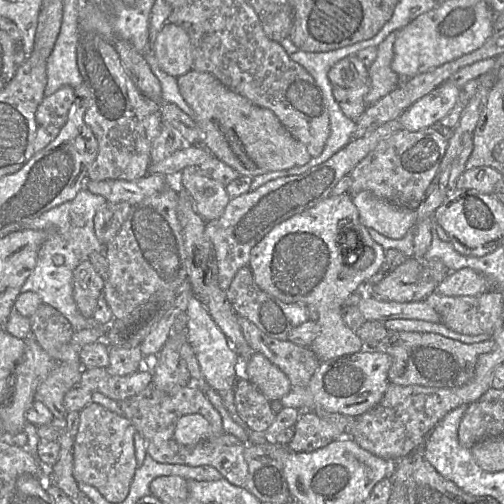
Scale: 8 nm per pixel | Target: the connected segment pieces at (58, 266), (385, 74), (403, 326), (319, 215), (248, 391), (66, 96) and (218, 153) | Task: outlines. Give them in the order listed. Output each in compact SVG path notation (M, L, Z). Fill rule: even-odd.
M83 187L71 201L65 202L57 207L54 207L39 217L31 220L27 223L25 229L35 229L35 230L46 230L52 232L52 235L41 245L38 251L37 263L26 279L25 283L21 288L21 292L32 291L37 293L42 299L43 303L49 304L55 309L57 309L63 316L69 320L75 331L80 331L83 329L88 329L92 327L107 327L100 326L94 319L84 317L77 308L76 302L73 297L73 272L74 269L83 261L89 260L89 256L92 252L105 253L107 246L102 244L94 230L94 216L99 208L104 206L108 201L96 194L92 194L85 187Z
M398 31L391 32L377 46L376 58L368 67L369 90L365 96L366 106L373 105L385 97L403 80L391 69L397 34Z
M393 319L383 321L386 329L390 331L405 331L405 332L429 332L437 333L444 337L461 341L462 343L476 343L488 340L490 335L479 334L479 335L465 335L450 330L445 325L440 323L432 323L424 320L415 319Z
M348 193L329 196L316 206L294 215L276 225L250 252L249 266L258 287L271 296L285 303L301 302L316 307L319 318L316 321L320 327L319 333L313 340L310 349L321 361L328 361L345 355L354 354L363 349L363 342L355 331L344 322L341 310L345 300L362 284L371 279L381 268L386 256L385 249L375 242L368 232L368 228L361 224L359 213ZM363 247L372 248L375 252L373 263L364 270L353 270L345 263L345 258L358 253Z
M247 378L237 379L234 397L237 413L250 429L265 432L275 420L270 401Z
M63 86L52 95L45 97L35 112L38 126L61 128L67 121L69 110L74 101L74 88Z
M191 69L177 77L177 85L194 111L194 120L203 135L202 145L241 176L253 178L272 171L289 170L311 159L306 146L290 134L271 110L253 104L210 73Z

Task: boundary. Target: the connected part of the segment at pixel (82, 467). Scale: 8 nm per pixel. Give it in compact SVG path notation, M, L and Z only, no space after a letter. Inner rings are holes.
M91 402L80 411L79 425L73 443L73 476L77 483L96 488L111 503L122 502L128 495L137 468L135 427L122 414Z

